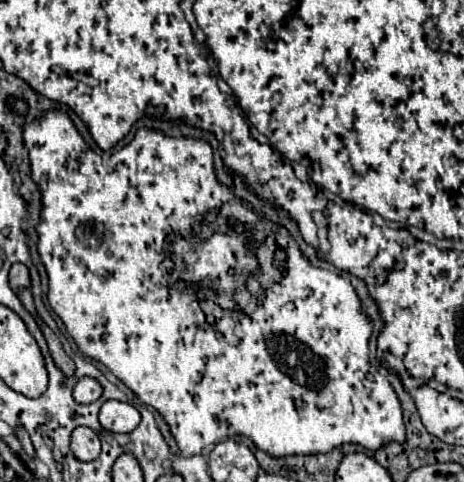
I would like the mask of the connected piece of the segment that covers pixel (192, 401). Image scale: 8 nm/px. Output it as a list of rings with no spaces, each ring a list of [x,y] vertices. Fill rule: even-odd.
[[[49,111],[49,113],[45,113],[45,115],[43,115],[43,117],[39,117],[39,119],[35,119],[35,121],[33,121],[33,123],[31,123],[31,125],[25,125],[25,129],[23,129],[23,139],[25,139],[25,145],[27,145],[27,149],[29,149],[29,159],[31,159],[31,175],[33,175],[33,179],[35,179],[35,183],[37,183],[37,185],[39,185],[39,189],[41,189],[41,195],[43,195],[43,211],[41,211],[41,215],[43,215],[43,221],[41,221],[41,223],[39,223],[39,225],[37,225],[37,233],[39,233],[39,245],[37,245],[37,247],[39,247],[39,255],[41,255],[41,261],[43,261],[43,265],[45,265],[45,269],[47,269],[47,275],[51,275],[51,291],[49,291],[49,295],[47,295],[47,299],[49,299],[49,305],[51,305],[51,309],[53,309],[53,311],[55,311],[55,313],[57,313],[57,315],[59,315],[59,317],[61,317],[61,321],[63,321],[63,323],[65,323],[65,327],[67,327],[67,333],[69,333],[69,335],[71,335],[71,337],[73,337],[73,339],[75,339],[75,343],[77,343],[77,347],[79,347],[79,349],[81,349],[81,351],[83,351],[83,353],[85,353],[85,355],[87,355],[87,357],[91,357],[91,359],[95,359],[95,361],[101,361],[101,363],[103,363],[103,365],[105,365],[105,367],[107,367],[107,369],[109,369],[109,371],[111,371],[111,373],[113,373],[113,375],[115,375],[115,377],[119,377],[119,379],[121,379],[121,381],[123,381],[123,383],[125,383],[125,385],[127,385],[127,387],[129,387],[129,389],[131,389],[131,391],[133,391],[133,393],[135,393],[135,395],[137,395],[137,397],[139,397],[139,399],[141,399],[141,401],[143,401],[143,403],[145,403],[145,405],[151,405],[151,407],[155,407],[155,409],[157,409],[157,411],[159,411],[159,413],[161,413],[161,415],[163,415],[163,417],[165,417],[165,421],[167,421],[167,423],[169,423],[169,429],[171,429],[171,433],[173,433],[173,437],[175,437],[175,441],[177,441],[177,445],[179,445],[179,449],[181,449],[181,455],[183,455],[183,457],[191,457],[191,455],[199,455],[199,453],[203,453],[203,451],[205,451],[205,449],[207,449],[207,447],[211,447],[211,445],[217,445],[217,443],[219,443],[219,441],[223,441],[223,439],[227,439],[227,437],[233,437],[233,435],[237,435],[237,433],[239,433],[239,435],[245,435],[245,437],[249,437],[249,439],[251,439],[251,441],[253,441],[253,443],[255,443],[255,445],[257,445],[257,447],[259,447],[259,449],[263,449],[263,451],[267,451],[267,453],[269,453],[269,455],[273,455],[273,457],[285,457],[285,455],[311,455],[311,453],[327,453],[327,451],[331,451],[331,449],[333,449],[333,447],[337,447],[337,445],[341,445],[341,443],[359,443],[359,445],[363,445],[363,447],[365,447],[365,449],[371,449],[371,451],[377,451],[377,449],[379,449],[379,447],[381,447],[381,445],[385,445],[385,443],[391,443],[391,441],[399,441],[399,443],[401,443],[401,441],[403,441],[403,435],[405,435],[405,427],[403,427],[403,417],[401,417],[401,403],[399,403],[399,399],[397,399],[397,395],[395,395],[395,391],[393,391],[393,387],[391,387],[391,385],[389,385],[389,381],[387,381],[387,379],[385,379],[385,377],[383,377],[383,375],[381,375],[381,373],[379,373],[379,371],[375,371],[375,369],[373,369],[373,367],[371,367],[371,365],[369,365],[369,337],[371,337],[371,323],[369,323],[369,319],[367,319],[367,317],[365,317],[365,315],[363,315],[363,311],[361,311],[361,301],[359,301],[359,297],[357,297],[357,293],[355,293],[355,289],[353,289],[353,285],[351,285],[351,283],[349,283],[349,279],[345,279],[345,277],[343,277],[343,275],[339,275],[339,273],[333,273],[333,271],[327,271],[327,269],[319,269],[319,267],[313,267],[313,265],[309,265],[309,261],[305,261],[305,259],[303,259],[303,255],[301,255],[301,251],[299,251],[299,247],[297,247],[297,245],[295,245],[295,241],[293,241],[293,239],[291,239],[291,237],[289,237],[289,235],[277,235],[277,233],[278,233],[278,232],[279,232],[279,228],[277,228],[277,227],[275,227],[275,226],[273,226],[273,228],[272,228],[272,230],[273,230],[273,231],[274,231],[274,232],[276,232],[276,233],[273,233],[273,231],[271,231],[271,229],[269,229],[269,225],[267,225],[267,223],[259,223],[259,222],[263,222],[263,217],[262,217],[262,216],[261,216],[261,215],[260,215],[260,214],[258,214],[258,213],[256,213],[256,212],[255,212],[255,211],[254,211],[254,210],[253,210],[253,209],[252,209],[252,208],[251,208],[251,207],[250,207],[250,206],[248,206],[248,205],[247,205],[247,204],[245,204],[245,203],[243,203],[243,202],[241,202],[241,201],[240,201],[240,200],[238,200],[238,199],[234,199],[234,200],[233,200],[233,193],[231,193],[231,191],[229,191],[229,189],[227,189],[227,187],[225,187],[225,185],[221,185],[221,183],[219,183],[219,181],[217,181],[217,179],[215,179],[215,169],[213,169],[213,151],[211,151],[211,145],[209,145],[209,143],[203,143],[203,141],[195,141],[195,139],[187,139],[187,137],[181,137],[181,139],[175,139],[175,137],[165,137],[165,135],[163,135],[163,133],[161,133],[161,131],[153,131],[153,129],[139,129],[139,131],[137,131],[137,135],[135,135],[135,139],[133,139],[133,141],[131,141],[131,143],[129,143],[129,145],[125,145],[125,147],[123,147],[123,149],[121,149],[121,151],[117,151],[117,153],[113,153],[113,157],[101,157],[101,155],[97,155],[97,153],[95,153],[95,151],[91,151],[91,149],[89,149],[89,145],[87,145],[87,143],[85,143],[85,141],[83,141],[83,137],[81,137],[81,135],[79,135],[79,131],[77,131],[77,129],[75,129],[75,125],[73,125],[73,121],[71,121],[71,119],[69,119],[69,115],[67,115],[67,113],[61,113],[61,111]],[[223,206],[224,206],[224,208],[225,208],[225,207],[228,207],[228,216],[235,216],[235,217],[236,217],[236,218],[238,218],[238,220],[239,220],[239,221],[240,221],[240,222],[241,222],[241,223],[245,223],[245,225],[243,225],[243,227],[245,227],[245,229],[247,229],[247,231],[251,231],[251,233],[253,233],[253,237],[255,237],[255,239],[253,239],[253,245],[255,245],[255,247],[263,247],[263,241],[261,241],[261,239],[257,239],[257,237],[260,237],[260,234],[261,234],[261,233],[260,233],[260,232],[259,232],[259,231],[263,231],[263,233],[265,233],[265,237],[267,237],[267,239],[271,239],[271,241],[275,241],[275,244],[274,244],[274,245],[271,245],[271,244],[268,244],[268,245],[267,245],[267,243],[266,243],[266,246],[265,246],[265,248],[264,248],[264,250],[259,250],[259,251],[258,251],[258,253],[257,253],[257,256],[258,256],[258,260],[259,260],[259,262],[260,262],[260,266],[261,266],[261,269],[262,269],[262,270],[261,270],[261,273],[256,273],[256,274],[255,274],[255,275],[253,275],[253,274],[252,274],[252,273],[248,273],[248,274],[246,274],[246,276],[245,276],[245,285],[246,285],[246,288],[247,288],[247,289],[246,289],[246,288],[245,288],[245,287],[244,287],[244,288],[243,288],[243,289],[237,289],[237,290],[235,290],[235,291],[234,291],[234,292],[233,292],[233,293],[232,293],[232,296],[225,296],[225,297],[223,297],[223,298],[217,298],[217,297],[211,297],[211,293],[210,293],[210,292],[209,292],[209,293],[206,293],[206,297],[205,297],[205,293],[203,293],[203,291],[201,291],[201,289],[199,289],[199,285],[201,285],[201,287],[207,287],[207,285],[209,285],[209,281],[205,281],[205,277],[219,277],[219,279],[221,279],[221,285],[219,285],[219,289],[215,289],[215,293],[217,293],[217,295],[223,295],[223,293],[229,293],[229,291],[231,291],[231,289],[233,289],[233,287],[241,287],[241,285],[243,285],[243,275],[245,275],[245,273],[247,273],[247,271],[255,271],[255,269],[257,269],[257,259],[255,259],[255,257],[247,257],[247,253],[245,253],[245,245],[247,245],[247,241],[249,241],[249,237],[251,237],[251,235],[249,235],[249,233],[243,233],[243,235],[239,235],[239,233],[229,233],[229,235],[221,235],[221,233],[213,233],[213,235],[211,235],[211,234],[212,234],[212,231],[213,231],[213,230],[215,230],[215,229],[216,229],[216,226],[217,226],[217,221],[218,221],[218,219],[217,219],[217,212],[216,212],[216,211],[219,211],[219,213],[221,213],[221,209],[223,209]],[[205,213],[206,213],[206,219],[207,219],[207,220],[208,220],[208,225],[207,225],[207,226],[204,226],[204,227],[203,227],[203,228],[201,228],[201,232],[200,232],[200,235],[201,235],[201,237],[203,237],[203,238],[207,238],[207,237],[208,237],[208,236],[209,236],[209,235],[211,235],[211,237],[209,237],[209,239],[205,239],[205,241],[203,241],[203,243],[201,243],[201,245],[199,245],[199,259],[197,259],[197,253],[196,253],[196,252],[195,252],[195,251],[193,251],[193,250],[196,250],[196,248],[195,248],[195,246],[196,246],[196,245],[195,245],[195,244],[191,244],[191,245],[190,245],[190,240],[189,240],[189,239],[185,239],[185,238],[183,238],[183,237],[182,237],[182,236],[181,236],[181,235],[195,235],[195,233],[197,233],[197,231],[199,231],[199,227],[201,227],[201,223],[203,223],[203,221],[205,221]],[[173,255],[174,255],[174,256],[175,256],[175,257],[183,257],[183,261],[184,261],[184,262],[185,262],[185,263],[193,263],[193,262],[194,262],[194,261],[195,261],[195,260],[196,260],[196,259],[197,259],[197,261],[195,261],[195,263],[193,263],[193,265],[187,265],[187,267],[189,267],[189,269],[191,269],[191,273],[187,273],[187,275],[181,275],[181,279],[183,279],[183,281],[181,281],[181,279],[177,279],[177,281],[175,281],[175,283],[171,283],[171,271],[173,271],[173,259],[171,259],[171,256],[173,256]],[[238,305],[240,305],[240,308],[241,308],[241,309],[242,309],[242,310],[243,310],[243,311],[233,311],[233,317],[235,317],[235,319],[237,319],[237,325],[235,325],[235,335],[237,335],[237,337],[239,337],[239,343],[237,343],[237,345],[229,345],[229,343],[227,343],[227,341],[225,341],[225,337],[223,337],[223,333],[219,333],[219,331],[215,331],[215,329],[213,329],[213,323],[215,323],[215,321],[217,321],[217,319],[221,319],[221,317],[223,317],[223,315],[225,315],[225,313],[229,313],[229,311],[225,311],[225,309],[232,309],[232,308],[234,308],[234,307],[235,307],[235,306],[238,306]]]

